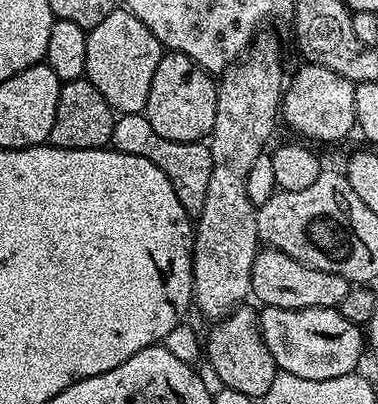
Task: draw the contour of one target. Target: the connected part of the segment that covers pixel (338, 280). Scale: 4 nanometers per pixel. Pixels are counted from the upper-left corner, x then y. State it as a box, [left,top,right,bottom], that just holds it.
[251,248,350,309]

